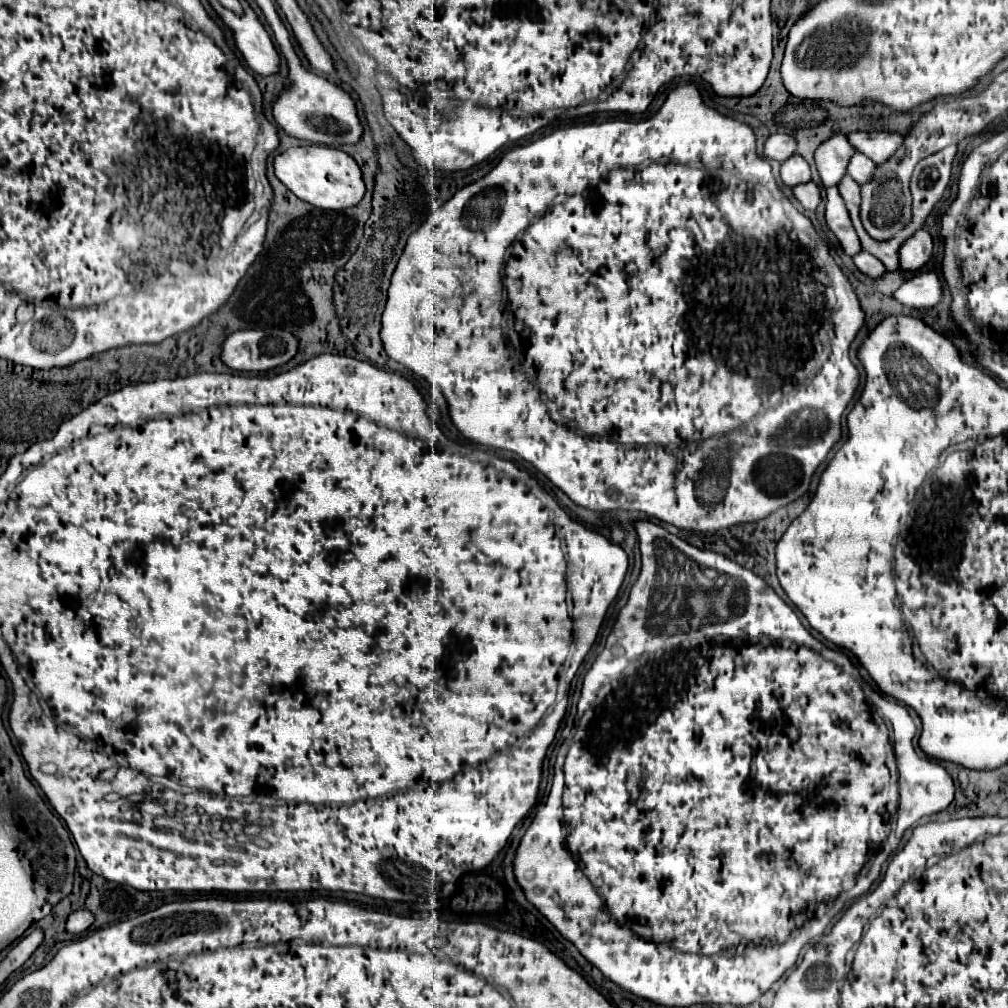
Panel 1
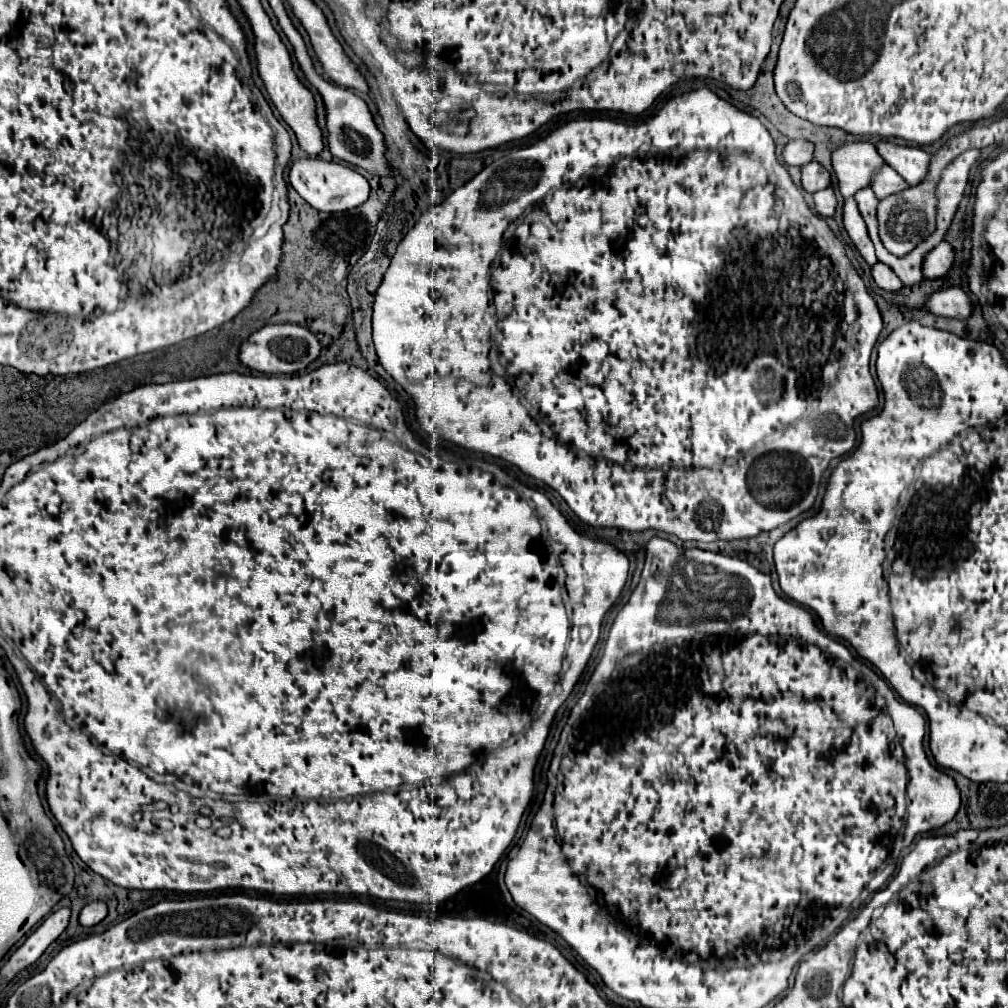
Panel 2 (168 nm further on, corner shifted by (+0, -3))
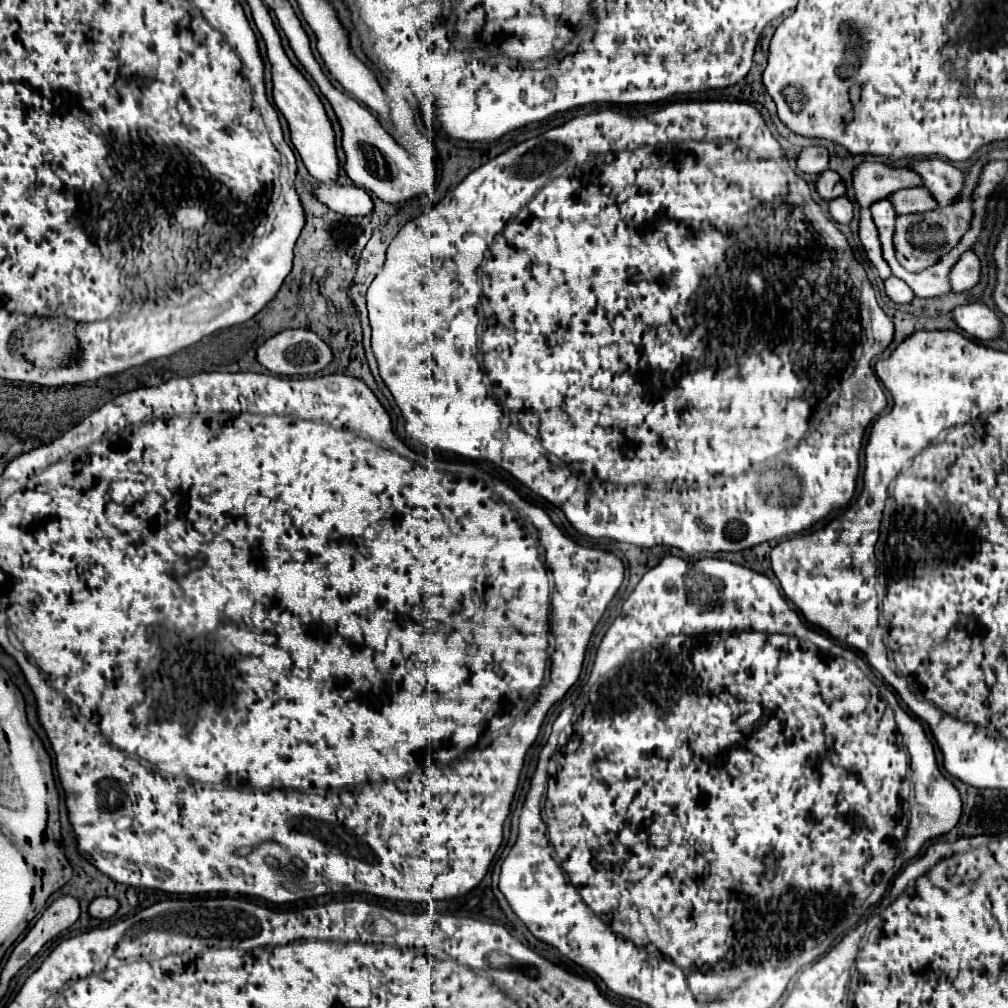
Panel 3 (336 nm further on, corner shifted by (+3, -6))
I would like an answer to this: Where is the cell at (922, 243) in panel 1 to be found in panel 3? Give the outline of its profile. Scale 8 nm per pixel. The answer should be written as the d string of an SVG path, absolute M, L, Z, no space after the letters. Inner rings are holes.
M966 251L966 255L962 255L962 259L956 263L954 271L950 273L954 291L962 293L962 291L970 291L972 287L976 287L980 281L980 269L982 269L982 263L976 257L976 253Z

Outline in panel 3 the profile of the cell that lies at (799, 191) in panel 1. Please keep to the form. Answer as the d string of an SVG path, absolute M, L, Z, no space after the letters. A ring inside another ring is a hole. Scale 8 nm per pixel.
M838 197L830 201L830 215L842 223L848 225L854 219L854 203L848 197Z

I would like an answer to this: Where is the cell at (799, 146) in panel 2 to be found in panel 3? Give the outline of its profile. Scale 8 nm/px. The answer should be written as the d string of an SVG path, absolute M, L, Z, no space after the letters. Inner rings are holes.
M814 145L814 147L806 147L800 157L798 157L798 169L802 173L808 173L808 175L820 175L828 169L828 159L830 159L830 153L826 147L822 145Z

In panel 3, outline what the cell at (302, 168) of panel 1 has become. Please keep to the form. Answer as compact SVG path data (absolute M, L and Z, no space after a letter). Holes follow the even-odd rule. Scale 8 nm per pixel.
M328 183L316 187L314 193L318 195L318 199L322 199L322 203L326 203L326 207L346 217L366 217L374 211L370 195L356 185Z

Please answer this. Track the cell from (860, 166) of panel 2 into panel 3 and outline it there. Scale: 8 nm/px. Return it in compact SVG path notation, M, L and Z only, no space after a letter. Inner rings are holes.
M864 161L852 175L856 199L862 207L870 207L876 201L888 199L892 193L910 187L924 187L922 179L906 167L890 167L884 163Z

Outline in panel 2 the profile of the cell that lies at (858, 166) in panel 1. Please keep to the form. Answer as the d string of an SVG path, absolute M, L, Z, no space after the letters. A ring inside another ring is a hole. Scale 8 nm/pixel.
M883 164L871 176L871 184L869 186L873 188L873 192L875 192L877 198L885 198L885 196L889 196L893 192L901 192L901 190L909 188L909 184L905 180L901 180L901 176L893 168L889 168L887 164Z

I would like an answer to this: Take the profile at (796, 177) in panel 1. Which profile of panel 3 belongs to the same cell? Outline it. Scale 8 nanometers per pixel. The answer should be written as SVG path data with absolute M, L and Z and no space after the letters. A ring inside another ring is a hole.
M828 169L820 175L820 179L816 183L816 191L820 193L820 197L832 201L832 199L842 197L846 193L846 185L844 185L844 181L840 179L840 175L836 171Z

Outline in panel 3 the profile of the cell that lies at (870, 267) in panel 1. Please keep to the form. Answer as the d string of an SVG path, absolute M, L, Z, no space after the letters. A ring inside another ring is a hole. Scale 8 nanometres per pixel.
M890 277L884 281L886 293L894 303L910 303L914 299L914 293L906 283L902 283L898 277Z

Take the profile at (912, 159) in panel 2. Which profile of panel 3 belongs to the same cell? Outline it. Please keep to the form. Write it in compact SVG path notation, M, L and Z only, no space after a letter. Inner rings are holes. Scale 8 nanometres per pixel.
M924 159L914 163L914 171L924 179L926 189L932 191L940 207L948 207L958 201L958 195L964 187L964 175L960 169L942 159Z

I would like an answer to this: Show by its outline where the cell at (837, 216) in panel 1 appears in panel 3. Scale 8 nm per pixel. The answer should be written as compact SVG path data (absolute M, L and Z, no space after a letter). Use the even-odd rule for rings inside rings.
M860 211L860 241L868 253L868 259L876 265L878 273L882 279L892 277L892 271L888 267L888 263L882 257L882 243L878 239L878 227L872 221L870 211Z

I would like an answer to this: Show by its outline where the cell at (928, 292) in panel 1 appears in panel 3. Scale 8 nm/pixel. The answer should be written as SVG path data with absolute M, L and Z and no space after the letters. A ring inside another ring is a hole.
M980 303L962 305L962 307L956 307L952 311L952 315L954 315L956 323L976 339L990 341L990 339L998 339L1002 335L1000 317L986 305L980 305Z

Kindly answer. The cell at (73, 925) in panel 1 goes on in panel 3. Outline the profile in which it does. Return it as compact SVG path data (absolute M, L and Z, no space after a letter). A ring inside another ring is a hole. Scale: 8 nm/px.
M96 897L90 903L90 915L96 919L108 919L118 911L118 901L114 897Z

